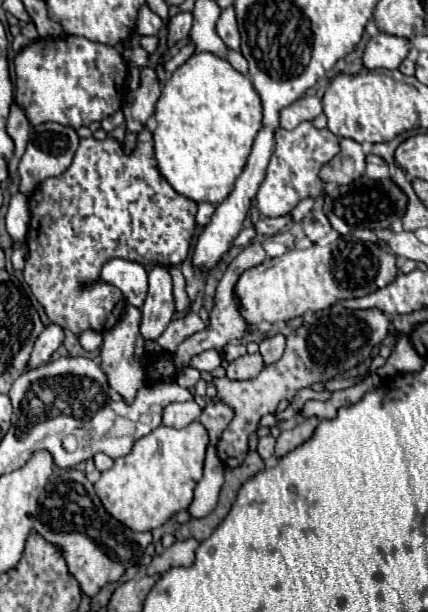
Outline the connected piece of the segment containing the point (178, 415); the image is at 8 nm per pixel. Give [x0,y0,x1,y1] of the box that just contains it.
[163,402,201,428]

